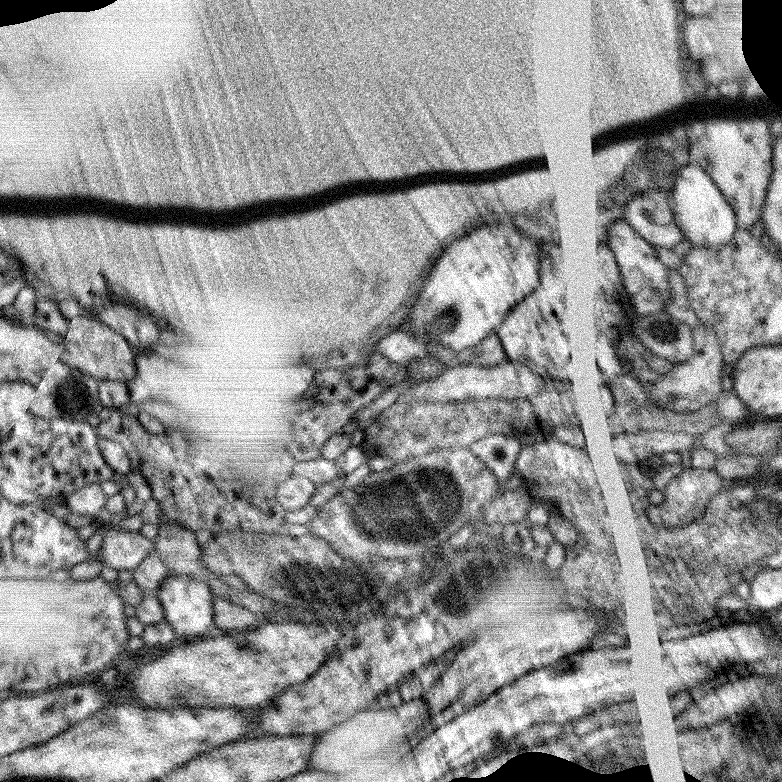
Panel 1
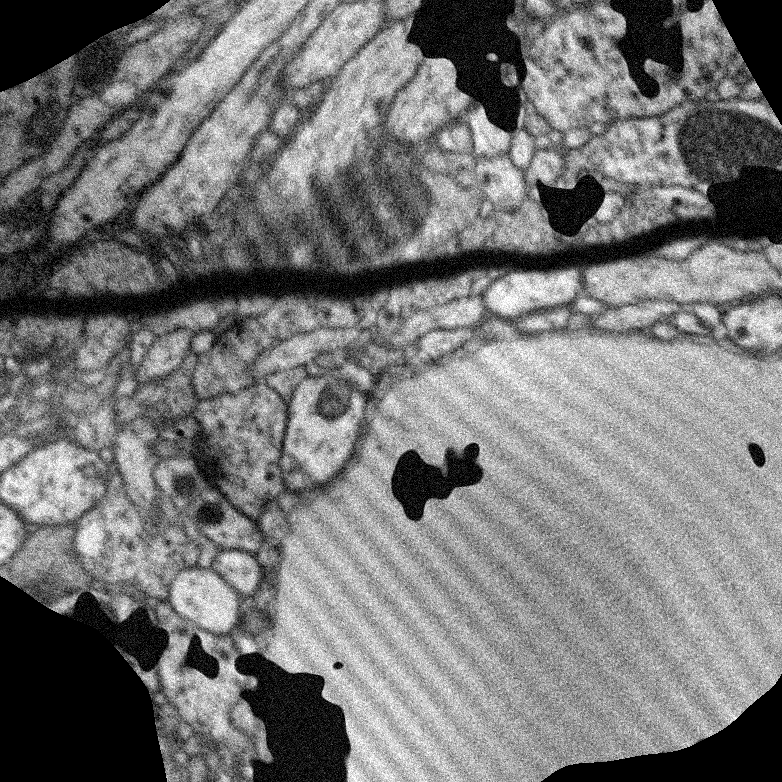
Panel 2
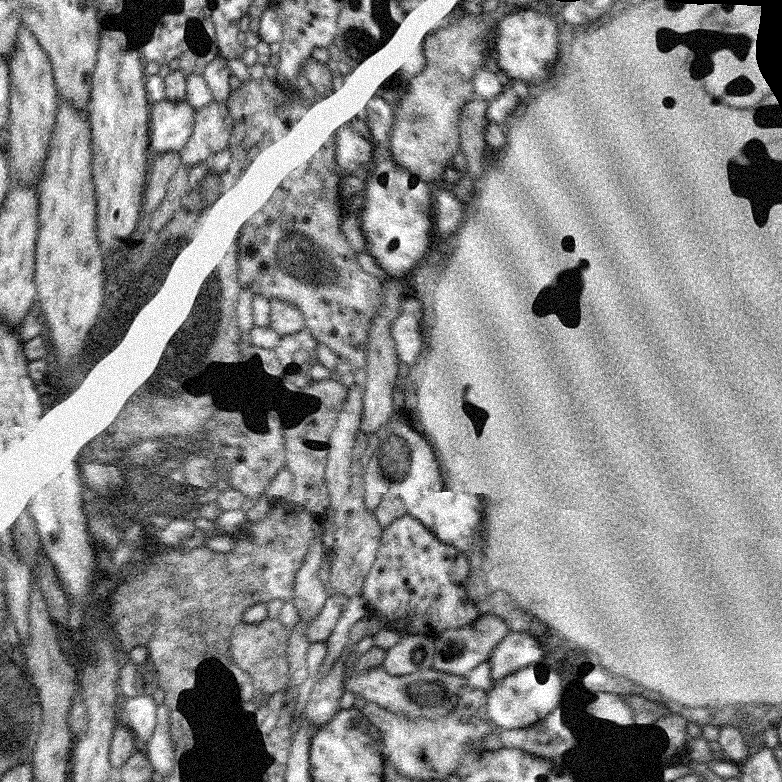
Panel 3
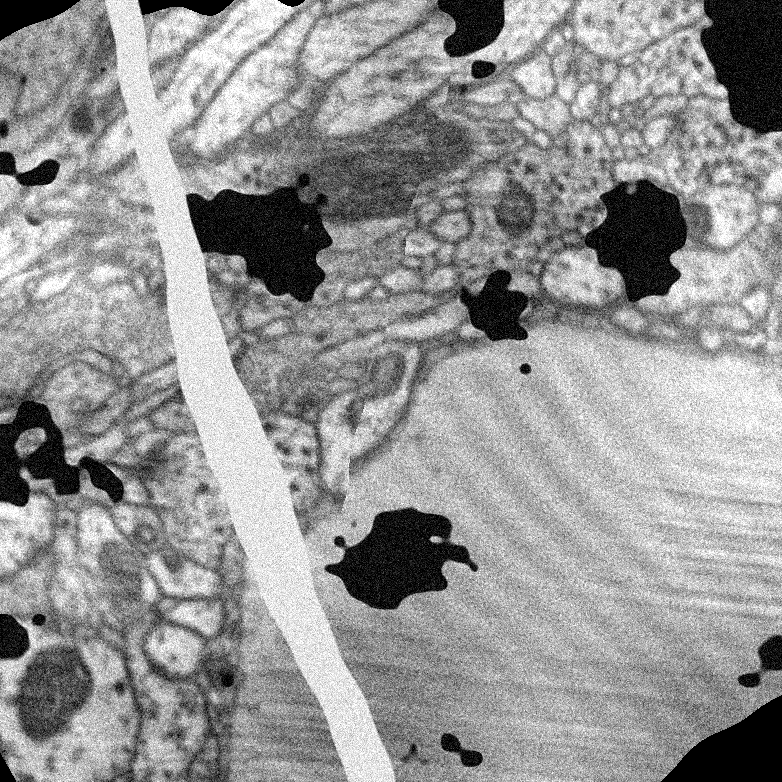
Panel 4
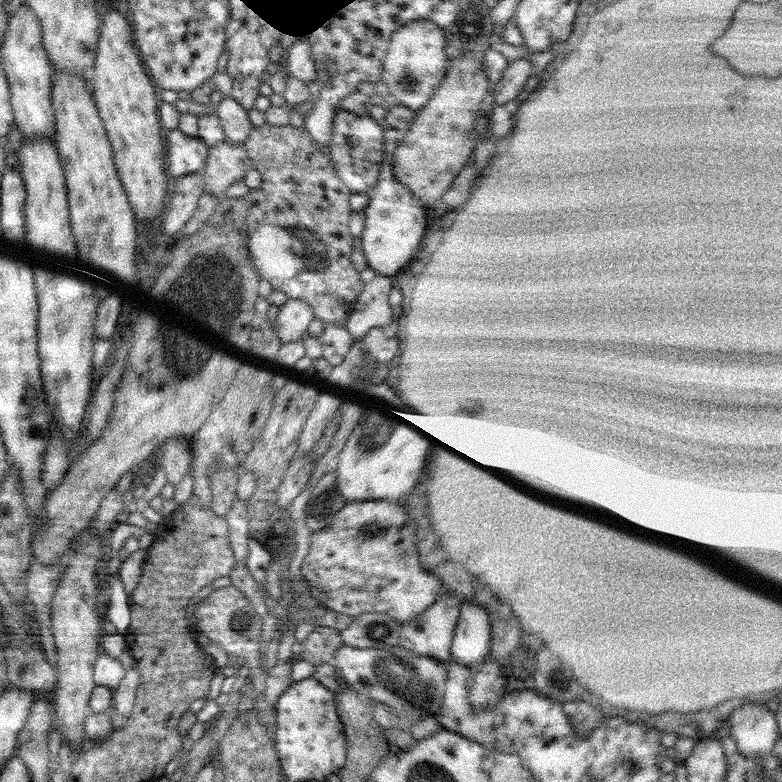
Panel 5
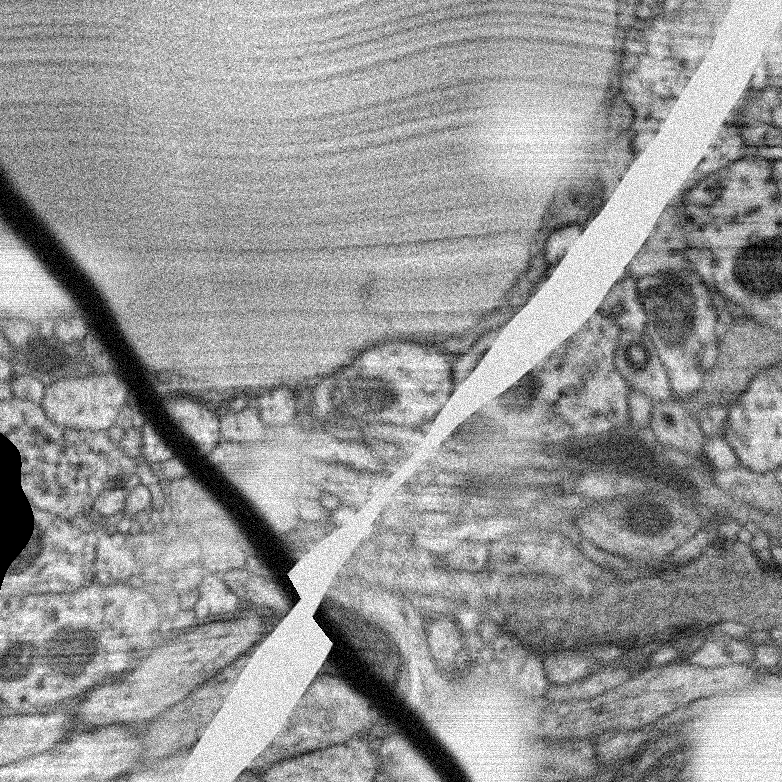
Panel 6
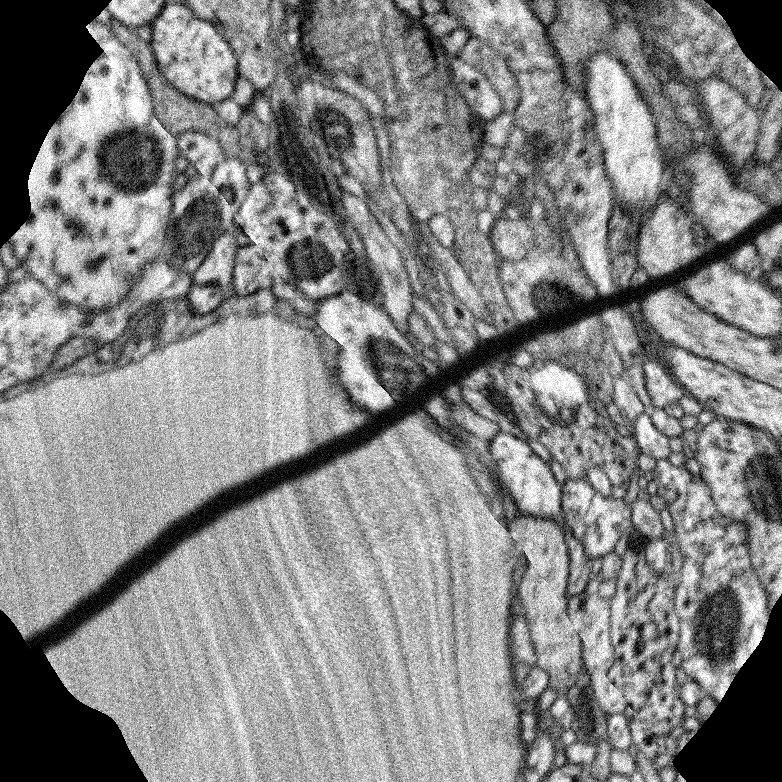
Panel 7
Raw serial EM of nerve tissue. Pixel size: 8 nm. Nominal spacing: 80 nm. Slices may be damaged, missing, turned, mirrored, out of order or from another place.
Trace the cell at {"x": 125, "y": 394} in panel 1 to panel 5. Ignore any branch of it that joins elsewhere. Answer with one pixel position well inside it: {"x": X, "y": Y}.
{"x": 395, "y": 231}

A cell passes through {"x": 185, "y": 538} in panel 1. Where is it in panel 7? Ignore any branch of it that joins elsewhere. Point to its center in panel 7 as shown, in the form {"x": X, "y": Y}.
{"x": 627, "y": 402}

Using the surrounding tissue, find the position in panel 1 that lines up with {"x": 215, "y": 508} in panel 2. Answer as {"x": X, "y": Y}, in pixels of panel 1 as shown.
{"x": 647, "y": 290}

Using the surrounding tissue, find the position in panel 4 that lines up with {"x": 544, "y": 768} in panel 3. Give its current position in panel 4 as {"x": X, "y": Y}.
{"x": 123, "y": 714}

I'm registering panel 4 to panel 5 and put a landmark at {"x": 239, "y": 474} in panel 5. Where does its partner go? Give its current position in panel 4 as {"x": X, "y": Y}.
{"x": 284, "y": 311}

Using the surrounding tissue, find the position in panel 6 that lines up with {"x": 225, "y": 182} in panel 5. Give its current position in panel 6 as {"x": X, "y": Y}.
{"x": 229, "y": 548}

